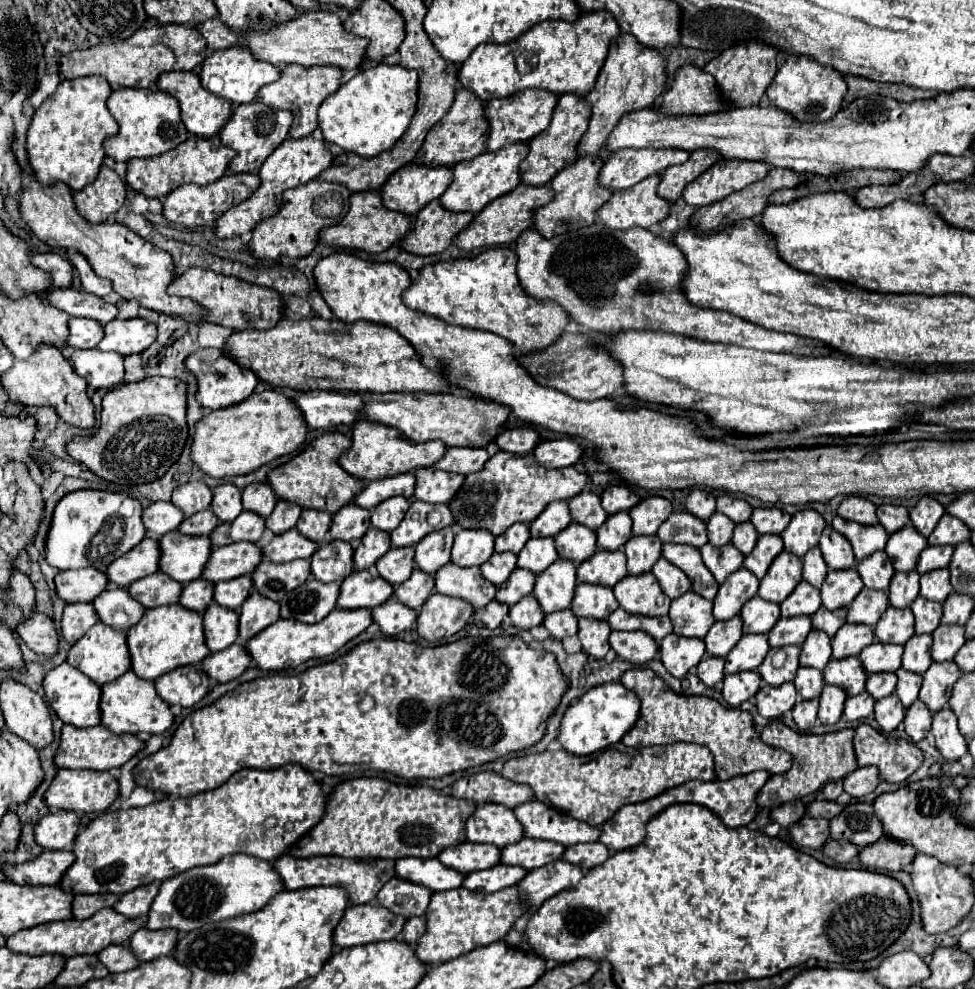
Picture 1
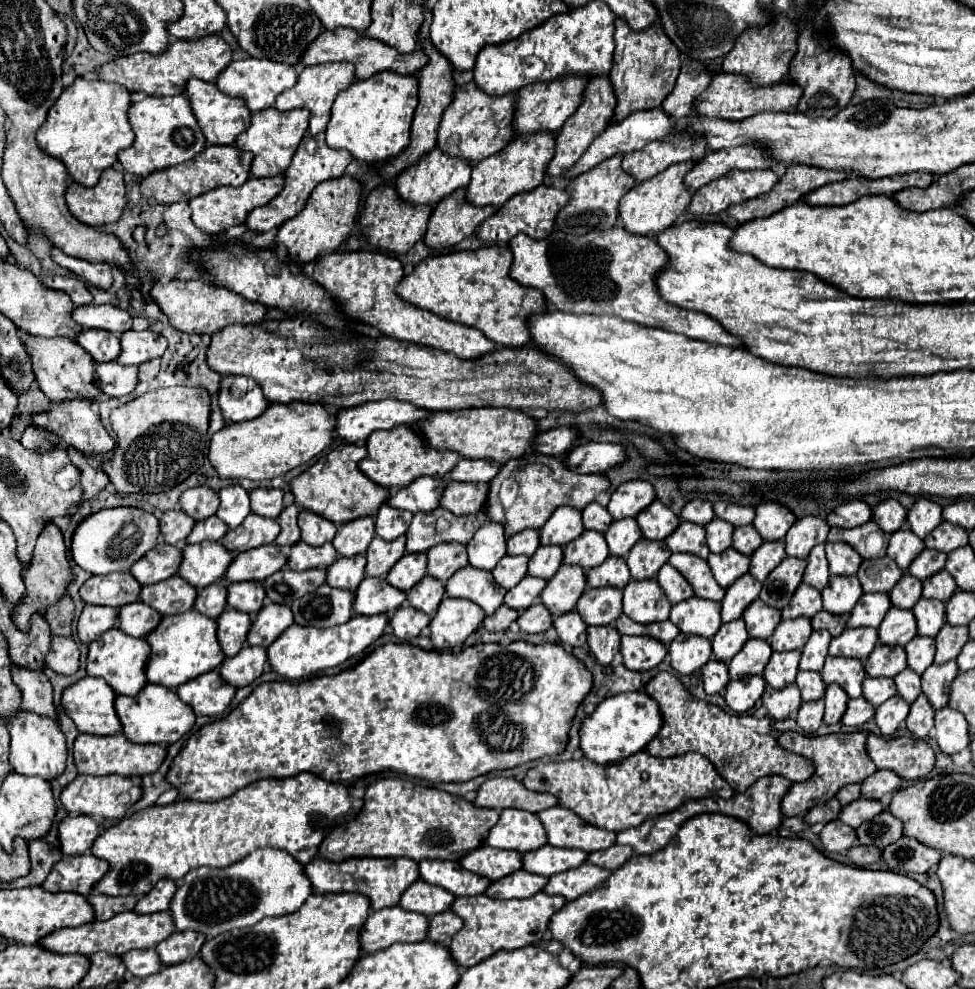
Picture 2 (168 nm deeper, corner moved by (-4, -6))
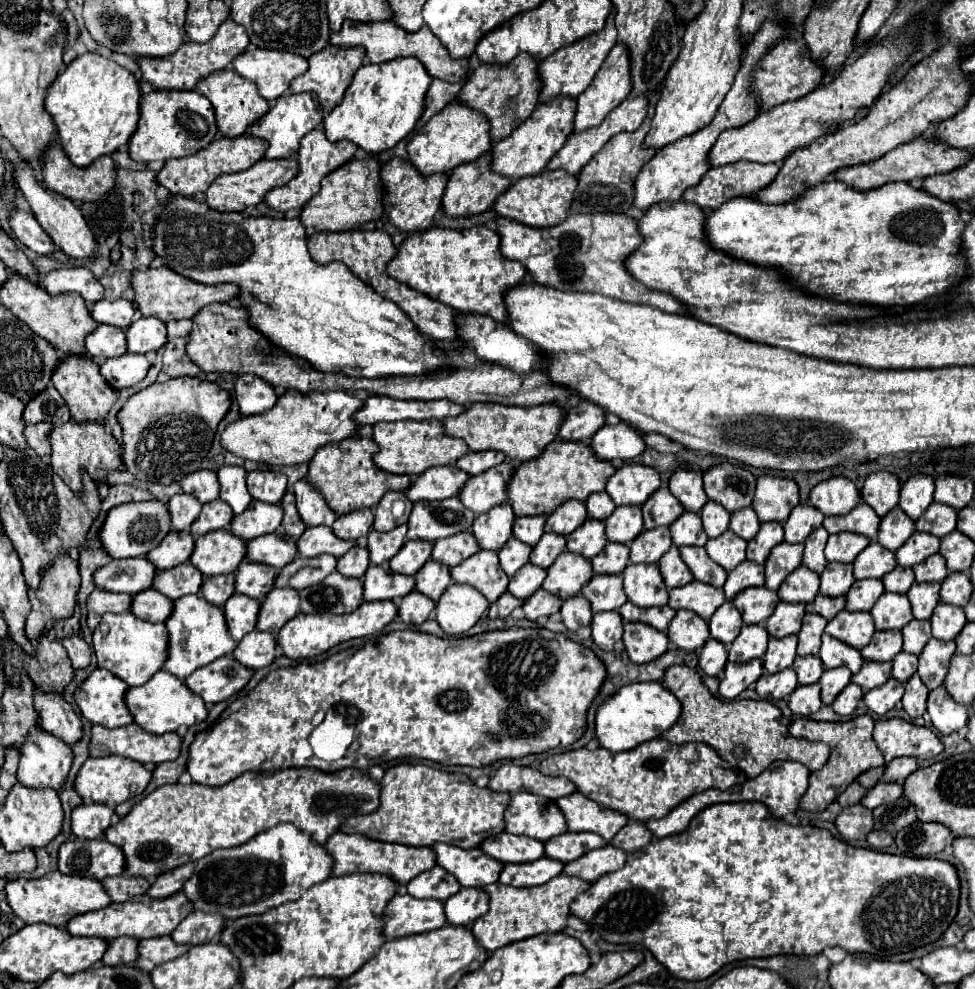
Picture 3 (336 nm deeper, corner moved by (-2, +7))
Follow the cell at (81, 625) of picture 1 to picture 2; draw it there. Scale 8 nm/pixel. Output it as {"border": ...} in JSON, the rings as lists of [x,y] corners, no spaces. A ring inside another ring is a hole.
{"border":[[[84,605],[84,611],[78,619],[78,639],[86,645],[98,639],[104,631],[116,627],[116,615],[118,611],[112,607]]]}

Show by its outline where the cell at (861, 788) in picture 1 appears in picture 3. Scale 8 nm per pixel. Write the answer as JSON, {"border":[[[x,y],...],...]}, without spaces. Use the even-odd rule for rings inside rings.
{"border":[[[896,758],[890,764],[886,764],[886,772],[884,772],[882,780],[902,784],[916,770],[918,770],[918,760],[916,758]]]}

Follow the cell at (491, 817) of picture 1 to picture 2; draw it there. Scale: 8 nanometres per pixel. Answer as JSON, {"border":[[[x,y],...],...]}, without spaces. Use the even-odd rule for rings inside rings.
{"border":[[[504,809],[498,823],[488,831],[484,843],[524,853],[524,849],[534,851],[546,845],[546,831],[536,815],[520,809]]]}

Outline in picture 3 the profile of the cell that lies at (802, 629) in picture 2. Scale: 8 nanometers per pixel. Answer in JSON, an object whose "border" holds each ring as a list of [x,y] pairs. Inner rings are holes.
{"border":[[[778,602],[774,614],[766,620],[766,630],[774,638],[798,634],[802,626],[802,618],[804,618],[804,604]]]}

